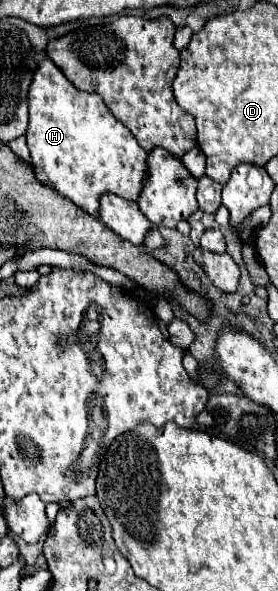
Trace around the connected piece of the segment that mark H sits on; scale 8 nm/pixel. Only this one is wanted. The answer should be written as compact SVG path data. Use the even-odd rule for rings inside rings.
M48 58L40 60L36 66L36 74L32 76L30 92L28 92L28 112L30 126L26 132L28 148L30 148L30 166L36 174L36 180L44 186L56 190L60 196L72 200L78 208L88 212L90 216L100 216L100 198L104 194L116 194L126 200L138 200L144 178L148 176L148 152L140 148L132 132L116 120L116 116L106 108L102 98L94 92L78 90Z

